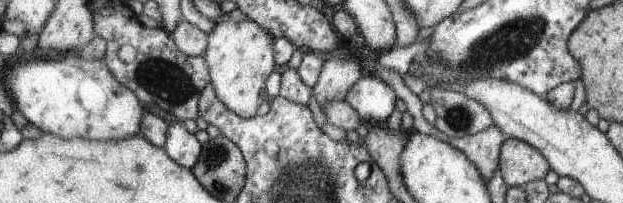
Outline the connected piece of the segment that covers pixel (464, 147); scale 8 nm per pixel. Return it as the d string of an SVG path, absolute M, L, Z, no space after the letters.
M494 124L487 129L459 139L450 139L448 144L461 150L464 156L478 169L483 182L488 184L499 168L502 143L501 130Z

